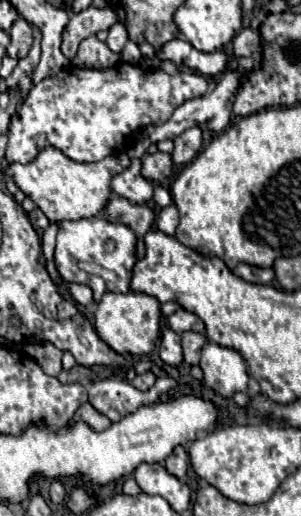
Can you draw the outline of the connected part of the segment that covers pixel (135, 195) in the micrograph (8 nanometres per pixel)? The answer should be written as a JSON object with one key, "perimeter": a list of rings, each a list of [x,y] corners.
{"perimeter":[[[132,159],[130,167],[112,179],[110,189],[112,193],[128,199],[130,203],[146,203],[152,199],[152,185],[140,175],[138,159]]]}

